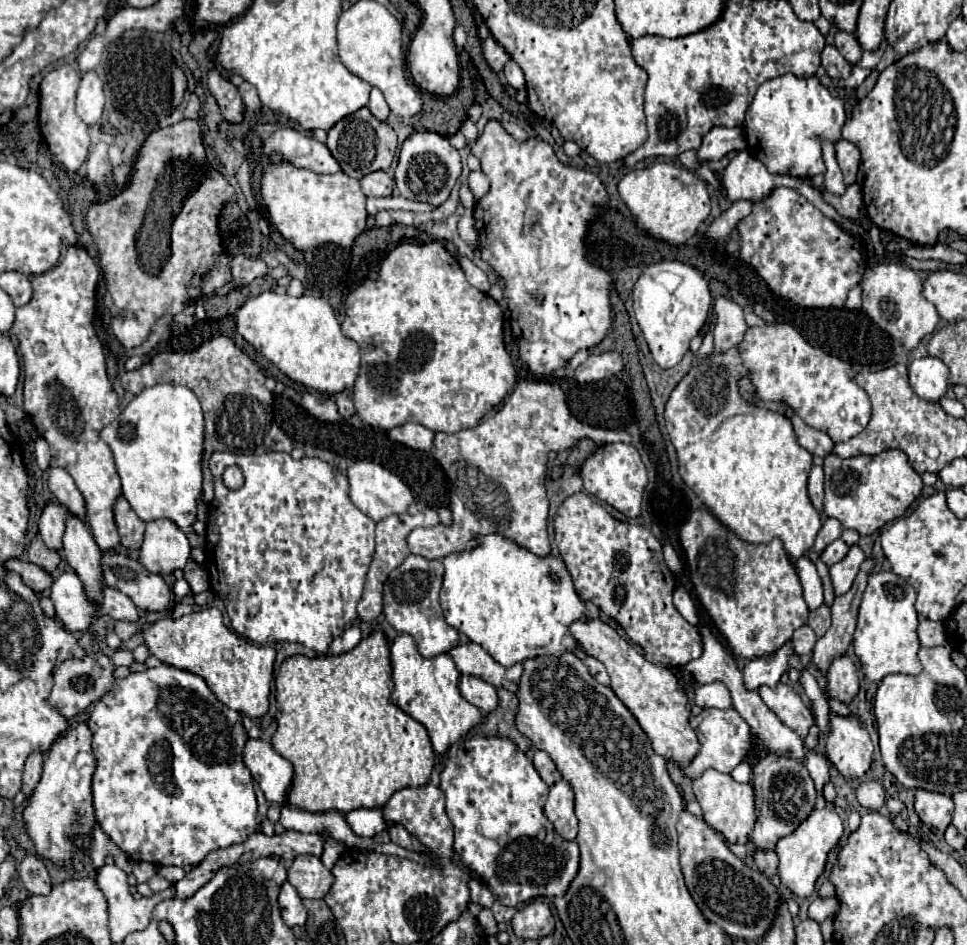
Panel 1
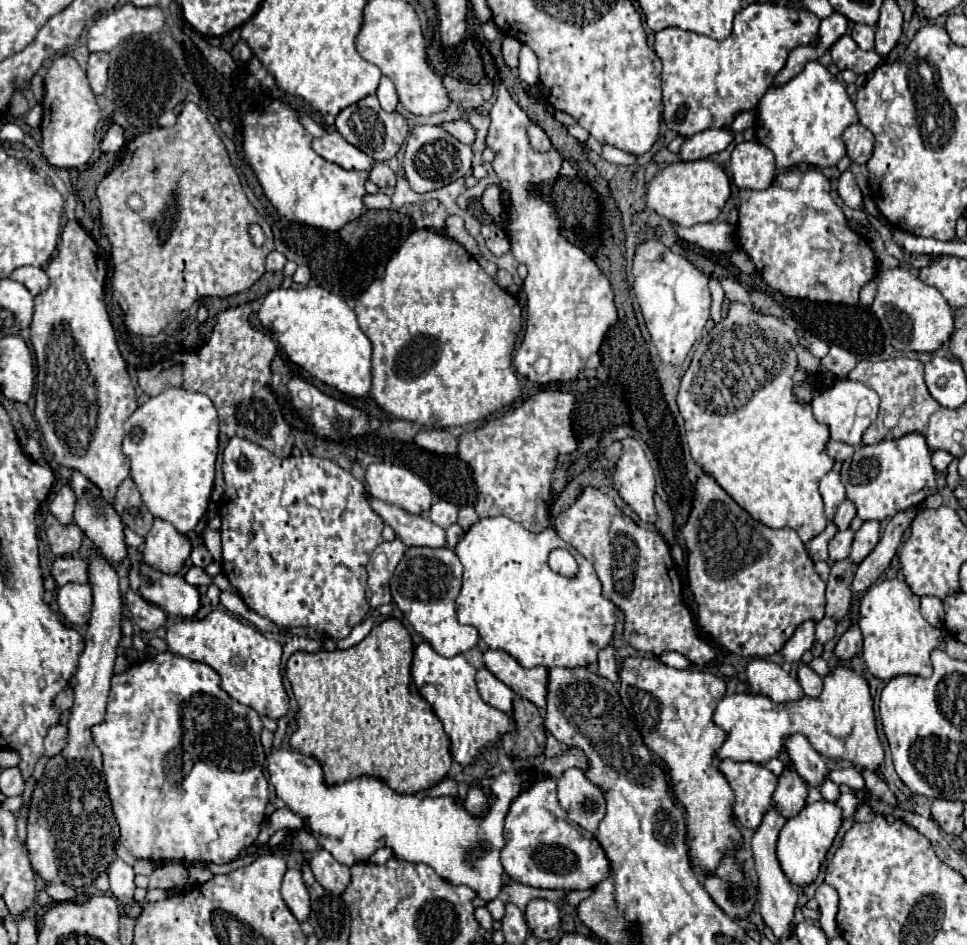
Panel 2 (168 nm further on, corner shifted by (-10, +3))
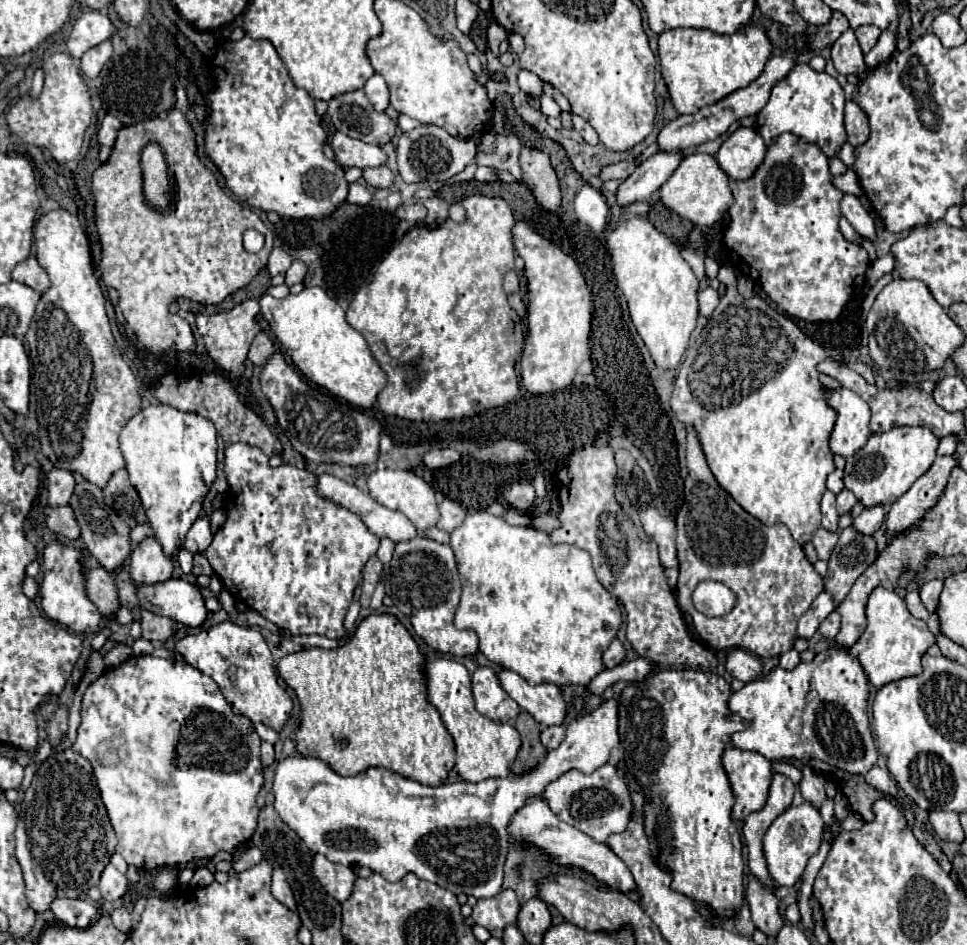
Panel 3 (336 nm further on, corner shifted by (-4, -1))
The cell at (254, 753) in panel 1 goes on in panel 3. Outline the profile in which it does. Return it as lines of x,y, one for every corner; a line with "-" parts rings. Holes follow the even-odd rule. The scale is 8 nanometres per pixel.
608,700
608,702
604,702
600,708
592,710
590,714
580,716
580,718
574,718
574,720
568,724
564,742
562,742
556,750
550,750
548,756
546,756
538,766
534,766
532,770
526,770
526,772
522,772
522,774
510,774
510,776
506,776
506,778
488,778
488,780
482,780
482,782
476,782
476,784
472,784
472,782
454,782
454,784
440,784
440,786
422,786
422,784
418,784
418,782
414,782
414,780
408,780
408,778
402,778
400,774
390,772
390,770
386,770
386,768
368,768
366,772
360,772
360,774
350,776
350,778
344,778
344,776
332,772
332,770
330,770
322,760
318,760
318,758
288,756
288,758
284,758
284,760
278,762
276,772
274,772
274,786
272,786
272,792
274,792
274,798
276,798
274,808
276,808
276,812
280,814
280,818
304,840
304,844
306,844
314,854
320,852
320,854
324,854
324,856
326,856
328,860
332,860
332,862
338,862
338,864
344,864
344,866
350,866
350,868
368,866
372,872
382,874
382,876
384,876
386,880
390,880
390,882
398,882
402,876
406,876
406,874
412,872
412,874
416,874
416,876
422,878
422,880
428,880
428,882
434,882
434,884
438,884
438,886
442,886
442,888
452,890
454,894
466,894
466,896
476,896
476,898
492,898
492,896
496,896
498,890
502,888
502,868
504,868
506,854
508,854
508,834
506,834
506,826
508,826
508,822
510,822
510,816
512,816
520,806
524,806
524,804
528,802
528,798
542,794
544,788
546,788
550,782
558,780
558,778
560,778
562,774
566,774
568,770
578,768
578,770
590,774
590,772
598,770
600,766
604,766
604,764
608,762
608,756
610,756
612,748
616,748
618,742
620,742
620,738
618,738
618,702
616,702
616,700
-
434,832
436,832
436,840
424,840
426,836
430,836
430,834
434,834

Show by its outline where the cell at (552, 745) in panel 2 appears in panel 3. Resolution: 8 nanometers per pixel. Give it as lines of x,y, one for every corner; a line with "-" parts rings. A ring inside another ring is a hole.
566,724
560,726
548,726
542,730
542,744
546,750
554,750
558,748
558,744
564,740
566,734

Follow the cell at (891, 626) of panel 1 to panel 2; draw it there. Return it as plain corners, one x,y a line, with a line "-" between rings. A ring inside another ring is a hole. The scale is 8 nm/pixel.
898,578
882,580
866,592
860,602
858,624
864,636
862,658
866,662
866,668
870,670
870,674
884,682
902,674
928,678
932,674
930,652
940,642
946,642
950,638
946,630
940,630
922,618
920,598
910,590
906,582

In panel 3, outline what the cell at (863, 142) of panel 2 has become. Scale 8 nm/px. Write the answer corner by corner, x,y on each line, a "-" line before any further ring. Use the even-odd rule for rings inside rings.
846,102
846,114
844,114
844,126
846,126
846,134
848,134
848,142
852,144
852,148
862,146
868,140
870,128
868,128
868,120
866,114
854,104
854,102

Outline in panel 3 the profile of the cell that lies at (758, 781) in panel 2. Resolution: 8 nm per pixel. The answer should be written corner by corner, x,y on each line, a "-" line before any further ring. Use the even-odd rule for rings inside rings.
726,748
722,754
722,766
734,792
732,818
746,820
752,812
762,810
772,782
772,764
756,752

